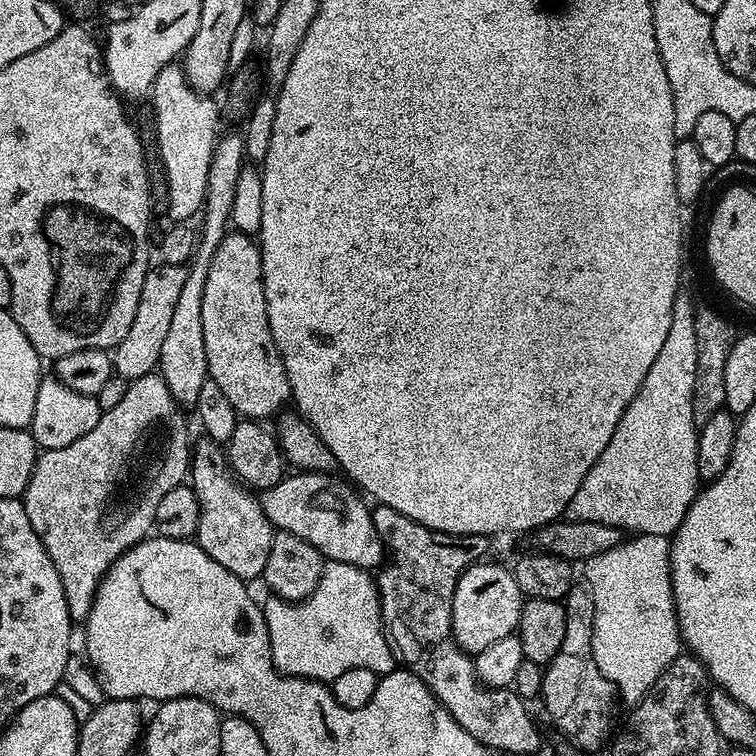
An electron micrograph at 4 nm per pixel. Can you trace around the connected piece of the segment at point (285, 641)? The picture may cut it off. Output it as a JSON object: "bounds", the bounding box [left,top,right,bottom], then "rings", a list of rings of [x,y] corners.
{"bounds":[262,560,398,682],"rings":[[[329,560],[325,563],[322,574],[318,578],[318,586],[314,586],[314,590],[307,598],[295,602],[279,598],[268,598],[268,601],[263,601],[262,607],[264,609],[264,621],[270,634],[270,654],[272,655],[272,661],[278,671],[284,673],[285,676],[297,676],[303,680],[331,682],[334,678],[338,678],[338,674],[343,674],[343,672],[351,668],[374,668],[377,673],[387,674],[397,667],[398,661],[392,654],[392,647],[388,644],[388,637],[384,630],[384,619],[380,616],[380,595],[376,589],[375,579],[363,568],[355,568],[346,562]]]}

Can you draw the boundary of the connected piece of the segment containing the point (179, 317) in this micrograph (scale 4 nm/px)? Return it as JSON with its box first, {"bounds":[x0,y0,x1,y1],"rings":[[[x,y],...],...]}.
{"bounds":[158,134,244,406],"rings":[[[239,134],[224,135],[217,141],[214,158],[210,162],[207,178],[207,197],[202,209],[202,226],[196,243],[196,253],[187,265],[186,286],[178,298],[178,303],[170,321],[170,330],[162,342],[162,354],[158,365],[158,375],[166,382],[170,394],[181,406],[194,406],[198,402],[198,393],[202,382],[210,379],[206,362],[206,338],[202,338],[202,290],[206,290],[206,274],[210,274],[210,262],[214,250],[230,228],[230,208],[234,202],[234,190],[237,189],[238,174],[244,167],[244,140]]]}

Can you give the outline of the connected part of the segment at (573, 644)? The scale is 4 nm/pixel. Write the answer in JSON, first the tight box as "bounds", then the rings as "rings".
{"bounds":[539,583,618,753],"rings":[[[573,583],[562,603],[566,614],[566,634],[562,638],[562,646],[558,646],[558,654],[554,654],[554,658],[549,664],[543,665],[544,677],[539,699],[544,700],[544,708],[548,711],[553,726],[564,735],[561,737],[567,743],[581,753],[596,752],[604,743],[605,747],[613,735],[612,719],[616,716],[618,693],[610,682],[610,678],[606,678],[606,674],[602,674],[602,670],[598,670],[598,662],[594,662],[594,646],[592,645],[594,642],[594,598],[591,592],[583,583]]]}

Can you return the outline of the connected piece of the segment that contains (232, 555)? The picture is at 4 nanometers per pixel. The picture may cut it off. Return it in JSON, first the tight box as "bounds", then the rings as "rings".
{"bounds":[190,438,274,582],"rings":[[[200,438],[197,444],[195,441],[190,452],[190,486],[196,492],[200,507],[195,543],[199,544],[203,552],[210,554],[210,558],[214,558],[218,566],[226,566],[226,570],[230,570],[230,574],[234,574],[239,580],[252,582],[255,576],[256,579],[263,577],[266,558],[270,558],[270,542],[274,535],[272,523],[266,518],[259,499],[232,475],[225,449],[217,441],[209,438]]]}

